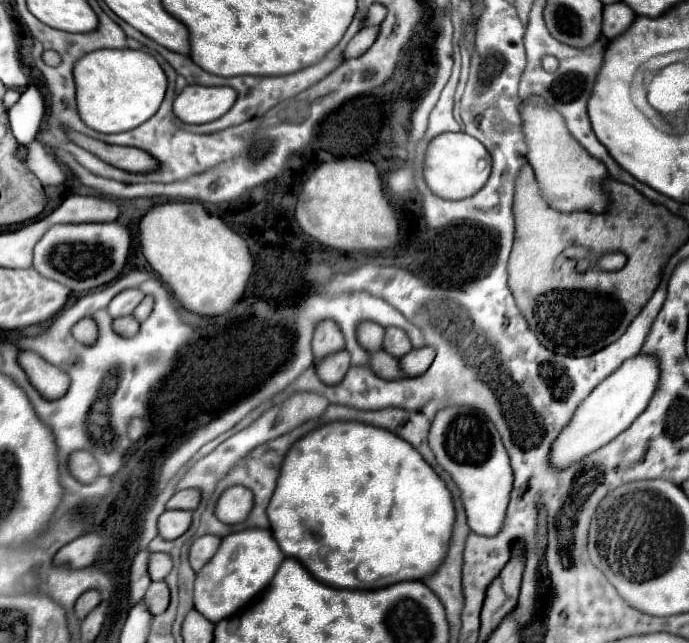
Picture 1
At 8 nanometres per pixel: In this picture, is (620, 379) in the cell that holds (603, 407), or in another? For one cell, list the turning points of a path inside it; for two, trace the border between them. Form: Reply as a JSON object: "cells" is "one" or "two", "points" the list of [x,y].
{"cells":"one","points":[[617,393]]}

